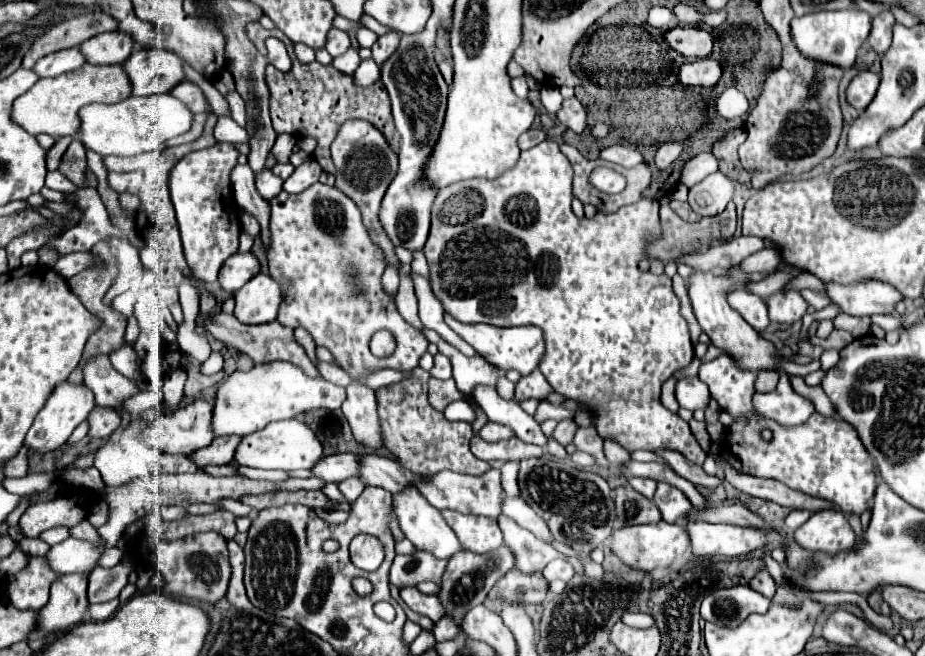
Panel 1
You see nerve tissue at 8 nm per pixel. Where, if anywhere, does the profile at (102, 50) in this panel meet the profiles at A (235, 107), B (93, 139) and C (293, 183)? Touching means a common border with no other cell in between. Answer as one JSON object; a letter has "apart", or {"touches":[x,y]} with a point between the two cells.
{"A":"apart","B":"apart","C":"apart"}

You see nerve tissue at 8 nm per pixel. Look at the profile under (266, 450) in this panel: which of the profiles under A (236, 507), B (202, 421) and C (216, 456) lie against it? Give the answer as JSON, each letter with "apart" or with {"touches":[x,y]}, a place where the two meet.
{"A":"apart","B":"apart","C":{"touches":[234,450]}}

